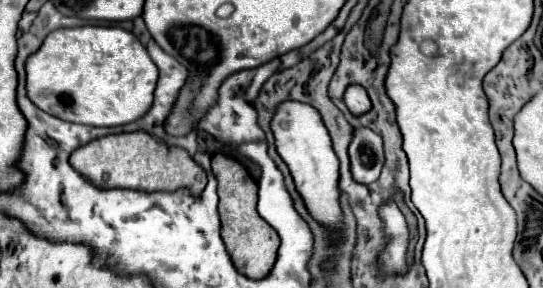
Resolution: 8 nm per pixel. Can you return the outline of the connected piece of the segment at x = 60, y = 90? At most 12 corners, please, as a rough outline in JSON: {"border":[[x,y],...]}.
{"border":[[50,33],[26,61],[42,111],[88,127],[148,113],[158,67],[134,33]]}

